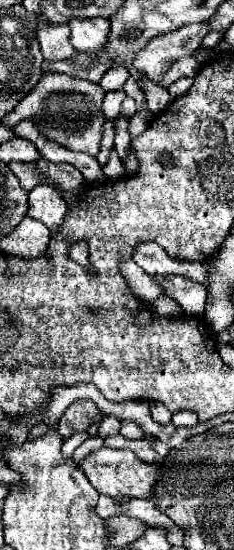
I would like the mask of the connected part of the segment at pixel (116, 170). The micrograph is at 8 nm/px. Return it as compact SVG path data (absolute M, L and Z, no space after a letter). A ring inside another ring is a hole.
M115 149L111 151L111 159L109 159L109 163L103 167L103 173L105 173L107 177L125 177L125 167L123 167L119 155L115 153Z

